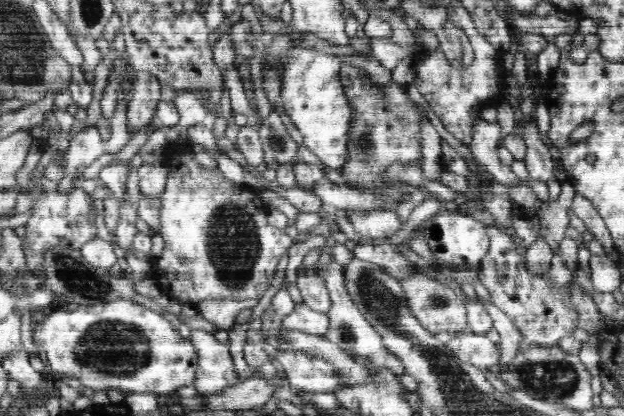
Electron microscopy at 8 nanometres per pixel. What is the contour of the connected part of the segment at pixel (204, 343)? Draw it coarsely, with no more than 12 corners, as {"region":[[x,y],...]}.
{"region":[[191,331],[200,356],[199,396],[223,394],[241,382],[230,347]]}

